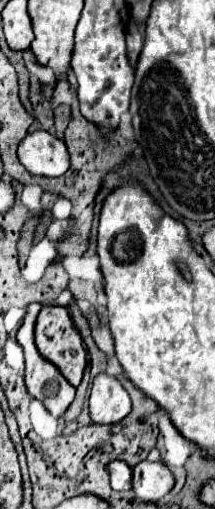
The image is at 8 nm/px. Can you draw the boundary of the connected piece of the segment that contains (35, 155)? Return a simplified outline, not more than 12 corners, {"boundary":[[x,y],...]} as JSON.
{"boundary":[[47,131],[19,143],[19,161],[31,175],[61,177],[67,145]]}

